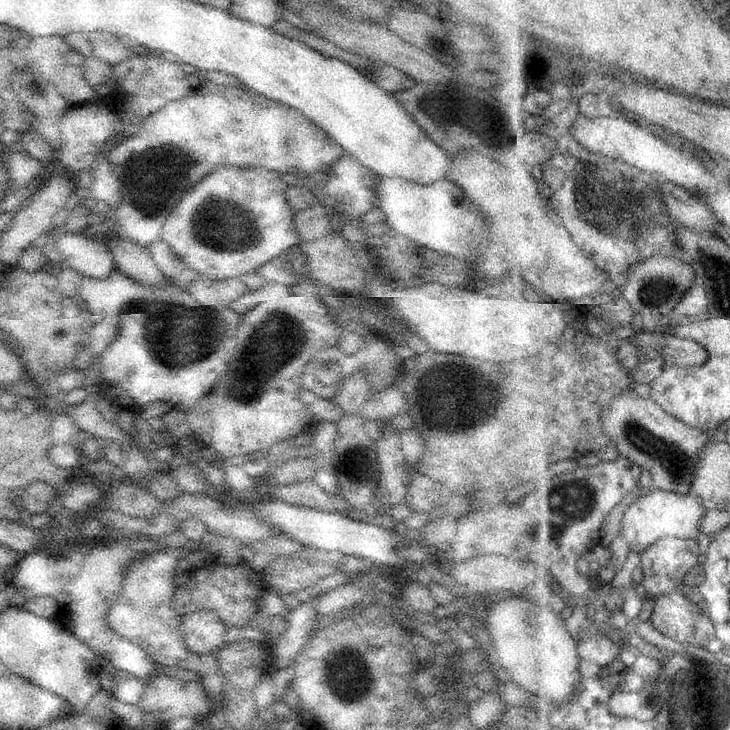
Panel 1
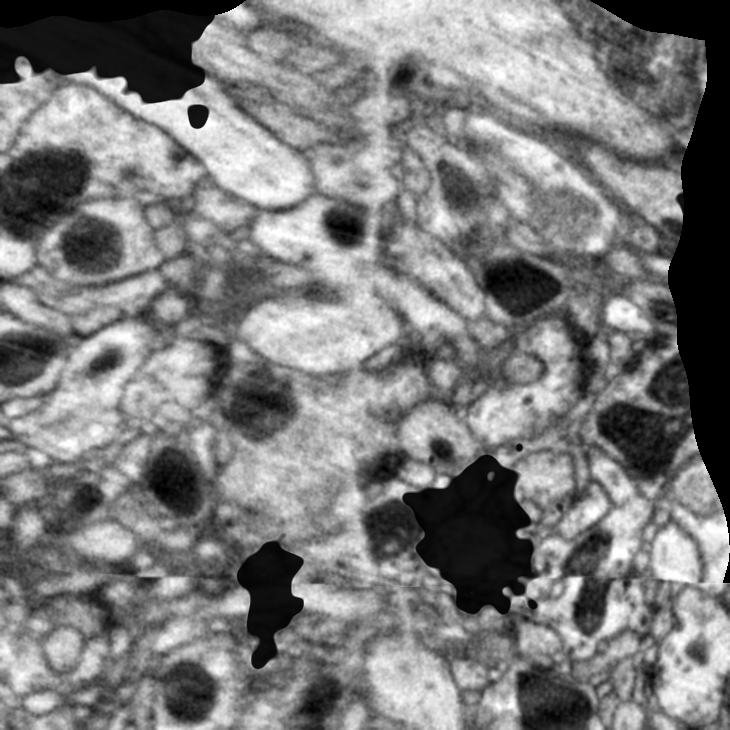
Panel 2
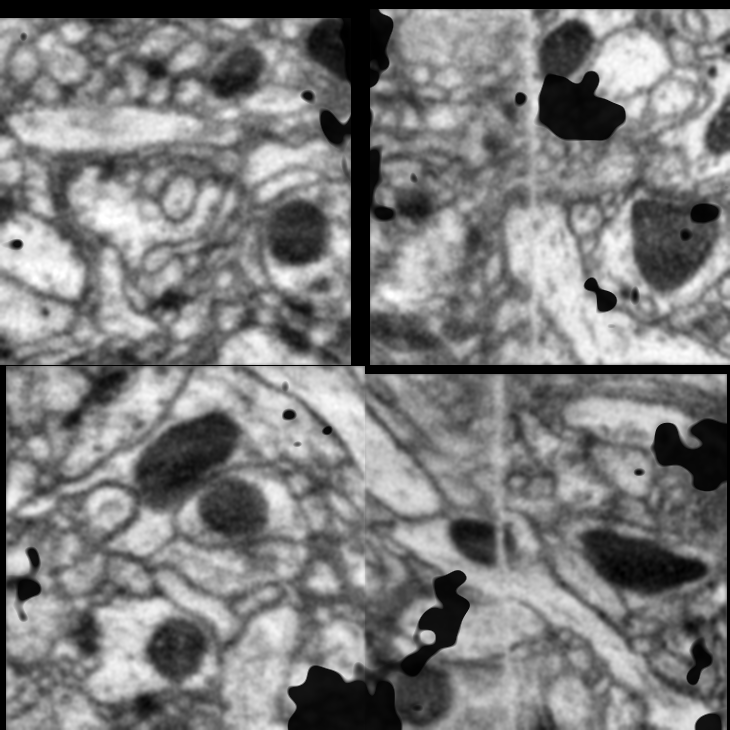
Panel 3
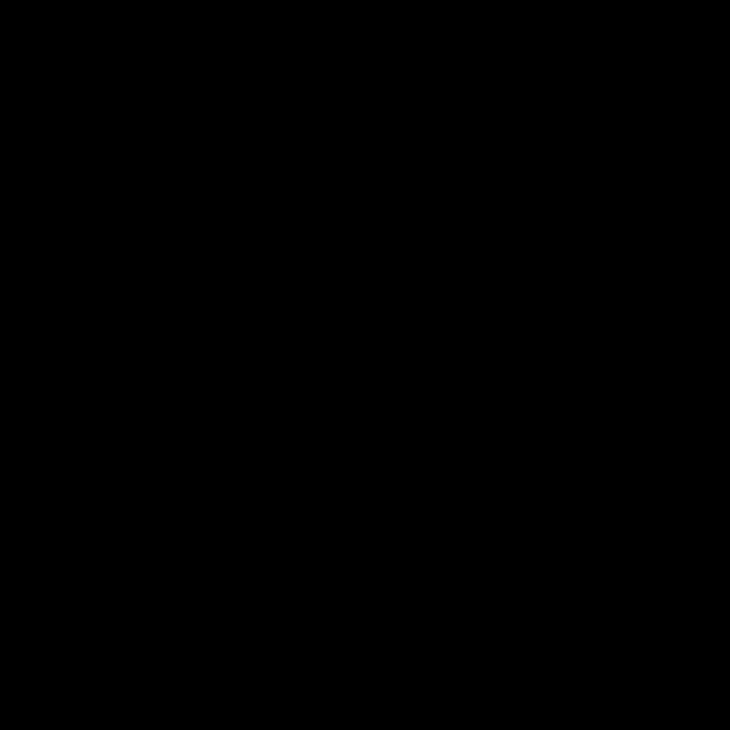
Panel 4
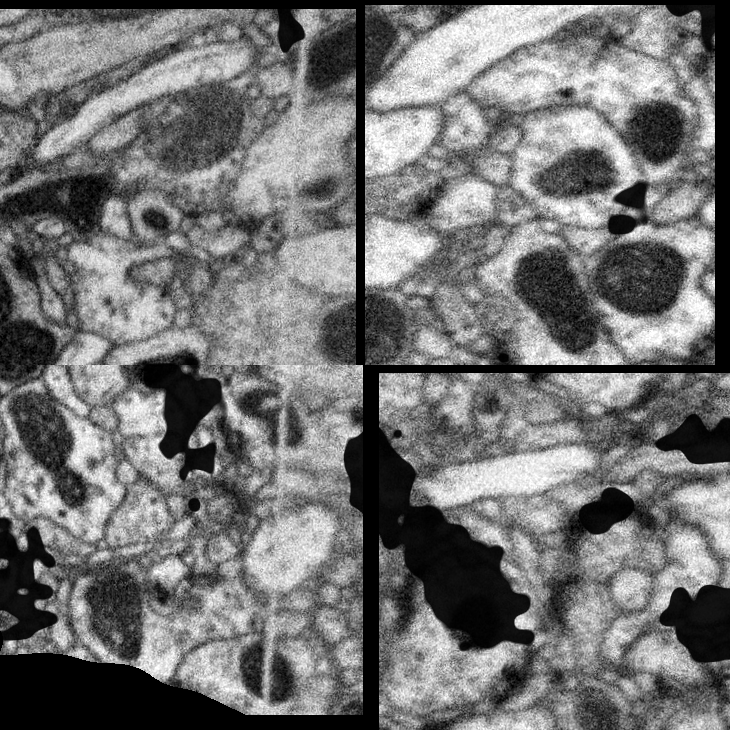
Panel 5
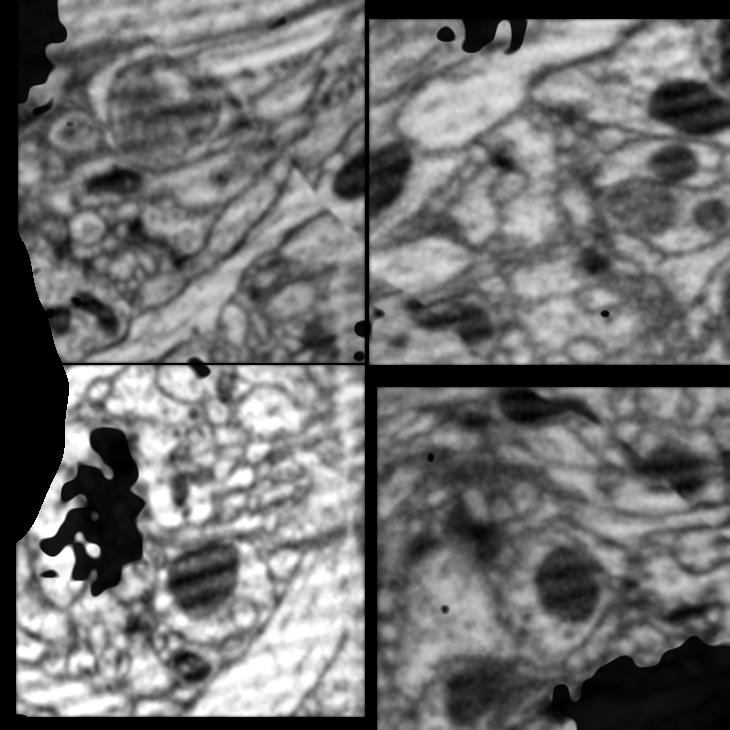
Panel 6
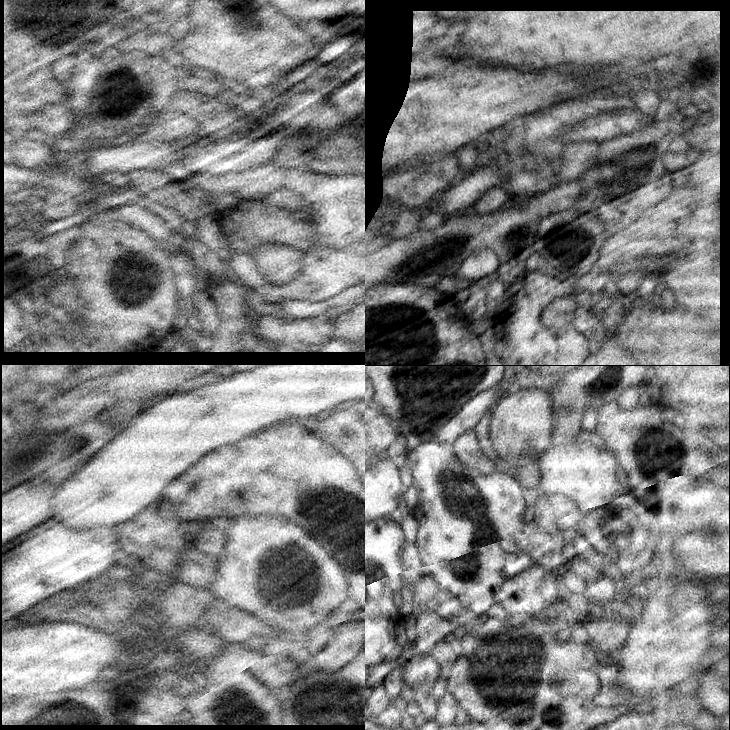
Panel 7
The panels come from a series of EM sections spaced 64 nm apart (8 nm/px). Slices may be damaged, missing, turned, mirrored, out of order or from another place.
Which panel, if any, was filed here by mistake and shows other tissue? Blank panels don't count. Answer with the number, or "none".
none

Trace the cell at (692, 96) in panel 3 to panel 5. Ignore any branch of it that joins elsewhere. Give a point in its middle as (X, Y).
(157, 458)

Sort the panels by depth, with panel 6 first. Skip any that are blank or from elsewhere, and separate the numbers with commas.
6, 3, 2, 7, 1, 5

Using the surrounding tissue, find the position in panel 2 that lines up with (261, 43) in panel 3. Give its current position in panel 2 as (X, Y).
(98, 476)

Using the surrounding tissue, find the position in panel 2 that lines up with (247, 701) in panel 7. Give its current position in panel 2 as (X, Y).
(102, 347)

